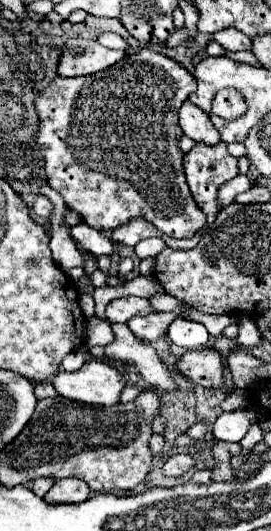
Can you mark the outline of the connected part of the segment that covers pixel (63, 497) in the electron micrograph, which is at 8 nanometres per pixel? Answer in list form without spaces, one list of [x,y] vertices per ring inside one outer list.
[[[60,479],[44,495],[48,503],[80,503],[90,497],[90,487],[80,479]]]

